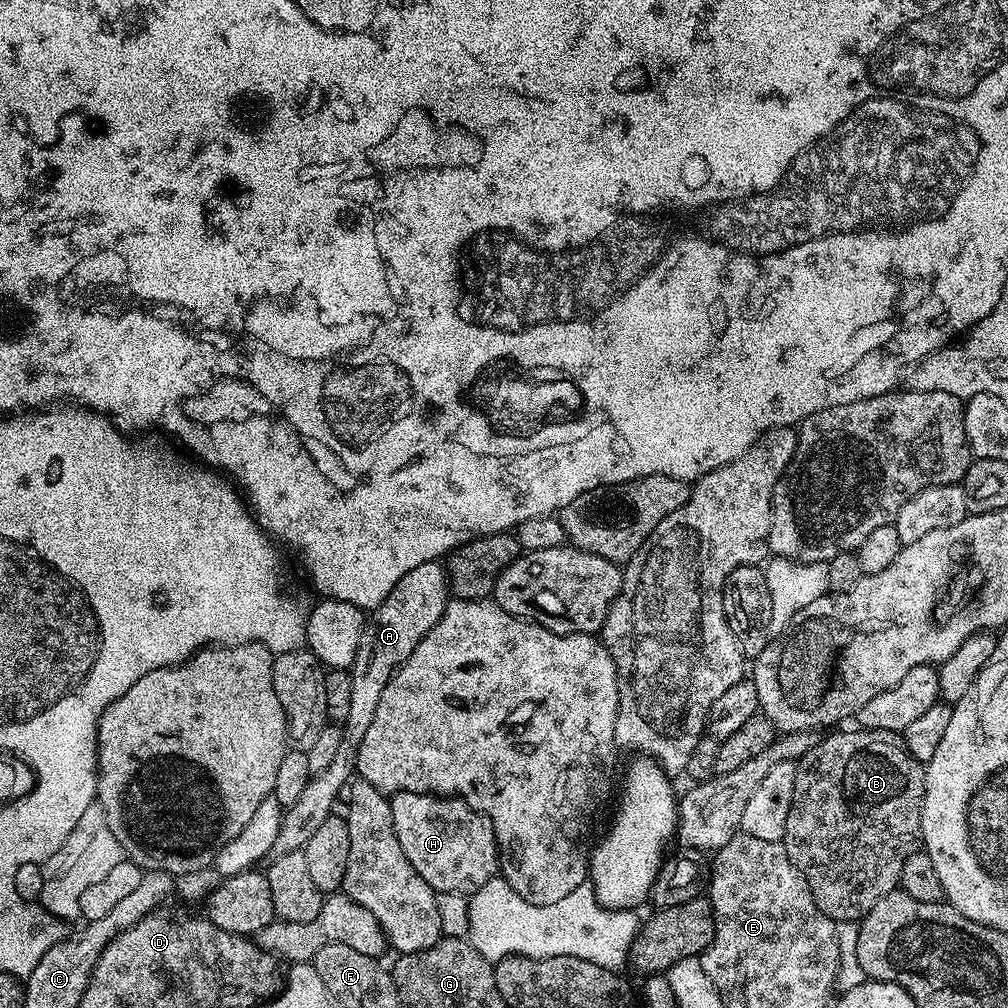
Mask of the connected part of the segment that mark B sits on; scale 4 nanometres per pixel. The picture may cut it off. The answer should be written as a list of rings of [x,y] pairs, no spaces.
[[[866,728],[866,729],[863,729],[863,730],[855,730],[855,731],[856,731],[856,732],[836,732],[836,731],[833,731],[833,732],[832,732],[832,733],[831,733],[831,734],[828,734],[828,735],[832,735],[832,734],[833,734],[833,736],[828,736],[828,737],[826,737],[826,738],[825,738],[825,740],[824,740],[824,737],[823,737],[823,739],[821,739],[821,740],[820,740],[820,741],[819,741],[819,742],[817,742],[817,744],[815,744],[815,745],[814,745],[814,747],[813,747],[813,748],[812,748],[812,749],[811,749],[811,750],[809,750],[809,751],[808,751],[808,753],[806,753],[806,755],[805,755],[805,756],[801,756],[801,757],[799,757],[799,760],[798,760],[798,763],[797,763],[797,764],[796,764],[796,781],[795,781],[795,782],[794,782],[794,802],[793,802],[793,803],[792,803],[792,805],[791,805],[791,806],[790,806],[790,814],[789,814],[789,815],[788,815],[788,817],[787,817],[787,818],[786,818],[786,830],[785,830],[785,831],[784,831],[784,838],[783,838],[783,841],[782,841],[782,843],[783,843],[783,846],[784,846],[784,849],[785,849],[785,850],[786,850],[786,854],[787,854],[787,855],[788,855],[788,857],[789,857],[789,858],[790,858],[790,862],[791,862],[791,863],[792,863],[792,865],[794,865],[794,866],[795,866],[795,867],[796,867],[796,870],[797,870],[797,872],[799,872],[799,874],[800,874],[800,876],[801,876],[801,877],[802,877],[802,878],[803,878],[803,880],[804,880],[804,881],[805,881],[805,882],[806,882],[806,886],[807,886],[807,887],[808,887],[808,889],[809,889],[809,890],[810,890],[810,894],[811,894],[811,895],[812,895],[812,897],[813,897],[813,898],[814,898],[814,902],[818,902],[818,908],[819,908],[819,909],[820,909],[820,910],[822,910],[822,912],[823,912],[823,913],[824,913],[824,914],[826,914],[826,916],[827,916],[827,917],[830,917],[830,918],[831,918],[831,920],[834,920],[834,921],[836,921],[836,922],[837,922],[837,923],[839,923],[839,922],[858,922],[858,921],[860,921],[860,920],[862,920],[862,919],[863,919],[863,918],[864,918],[864,916],[865,916],[865,914],[867,914],[867,913],[869,913],[869,912],[870,912],[870,910],[874,910],[874,906],[878,906],[878,902],[879,902],[879,901],[880,901],[880,900],[881,900],[881,899],[882,899],[882,898],[886,898],[886,894],[890,894],[890,893],[891,893],[891,892],[894,892],[894,891],[897,891],[897,888],[898,888],[898,885],[899,885],[899,883],[900,883],[900,875],[901,875],[901,874],[902,874],[902,866],[903,866],[903,865],[904,865],[904,863],[905,863],[905,862],[906,862],[906,858],[910,858],[910,854],[914,854],[914,853],[915,853],[915,852],[916,852],[916,851],[918,851],[918,845],[919,845],[919,844],[920,844],[920,843],[921,843],[921,840],[922,840],[922,837],[921,837],[921,835],[920,835],[920,827],[921,827],[921,826],[922,826],[922,806],[923,806],[923,805],[924,805],[924,774],[925,774],[925,771],[926,771],[926,768],[925,768],[925,765],[922,765],[922,764],[919,764],[919,763],[918,763],[918,762],[917,762],[917,760],[916,760],[916,759],[914,759],[914,758],[913,758],[913,756],[912,756],[912,755],[911,755],[911,754],[909,754],[909,752],[908,752],[908,747],[906,747],[906,745],[904,745],[904,742],[903,742],[903,739],[902,739],[902,736],[901,736],[901,733],[899,733],[899,732],[883,732],[883,731],[882,731],[882,730],[870,730],[870,729],[869,729],[869,728]]]

